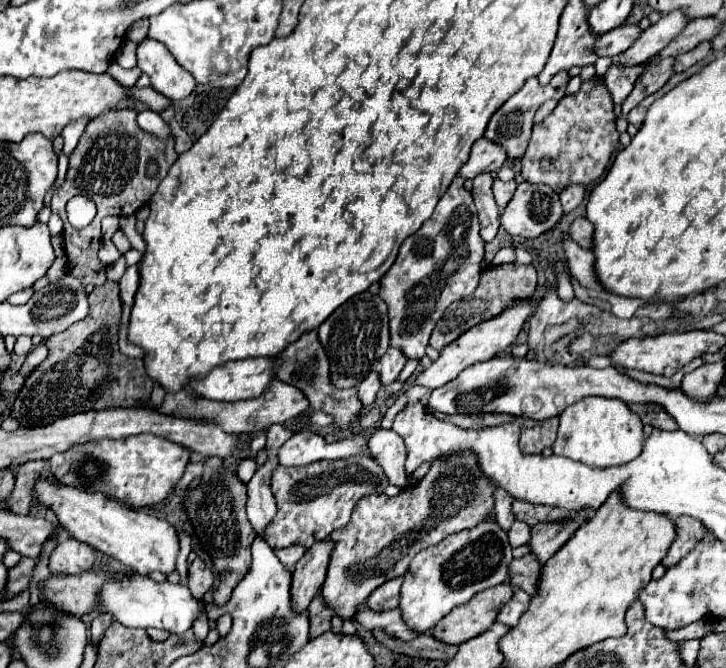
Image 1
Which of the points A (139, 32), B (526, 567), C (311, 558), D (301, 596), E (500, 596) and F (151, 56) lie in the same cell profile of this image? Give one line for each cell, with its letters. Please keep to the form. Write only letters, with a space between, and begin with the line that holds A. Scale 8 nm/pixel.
A
B
C D
E
F

